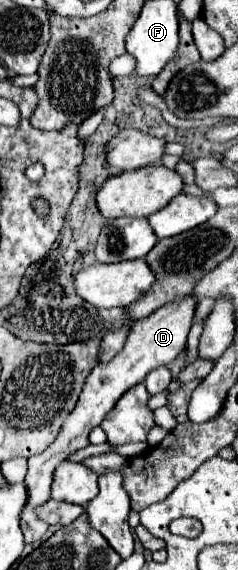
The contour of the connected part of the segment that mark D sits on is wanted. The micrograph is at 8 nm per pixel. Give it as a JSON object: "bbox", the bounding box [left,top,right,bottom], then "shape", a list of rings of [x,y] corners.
{"bbox":[21,296,197,542],"shape":[[[185,296],[183,300],[165,304],[163,308],[155,310],[151,316],[139,320],[139,324],[135,324],[135,328],[131,328],[127,342],[121,348],[119,356],[115,356],[115,360],[111,360],[107,364],[97,364],[89,372],[83,392],[79,396],[79,402],[77,402],[75,410],[63,422],[55,442],[43,454],[29,458],[29,472],[25,478],[27,504],[21,512],[21,530],[23,530],[25,542],[37,542],[47,532],[47,522],[37,518],[35,510],[51,498],[51,482],[53,482],[55,468],[61,462],[65,462],[73,452],[77,452],[89,444],[89,432],[103,422],[107,412],[115,406],[119,396],[123,396],[123,392],[127,392],[127,388],[143,382],[151,370],[155,370],[159,366],[167,366],[173,358],[177,358],[185,350],[187,334],[193,324],[195,306],[197,306],[197,300],[193,296]]]}

